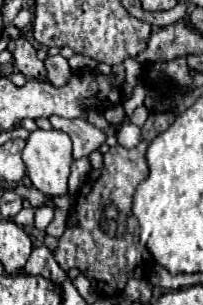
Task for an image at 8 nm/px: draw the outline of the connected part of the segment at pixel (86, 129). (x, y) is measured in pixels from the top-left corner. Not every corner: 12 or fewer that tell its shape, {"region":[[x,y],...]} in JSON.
{"region":[[51,115],[71,135],[75,159],[99,149],[107,135],[89,121]]}

